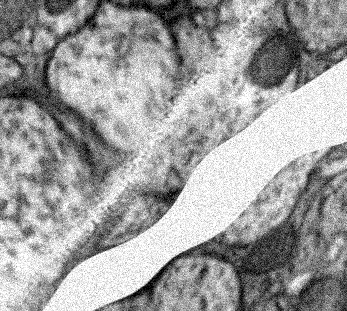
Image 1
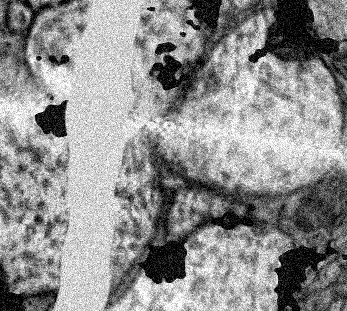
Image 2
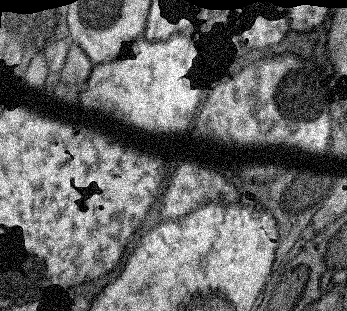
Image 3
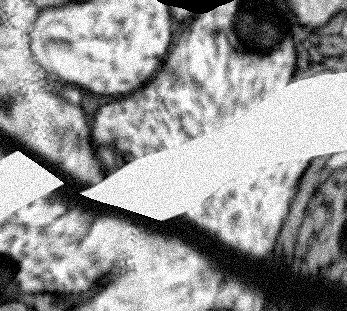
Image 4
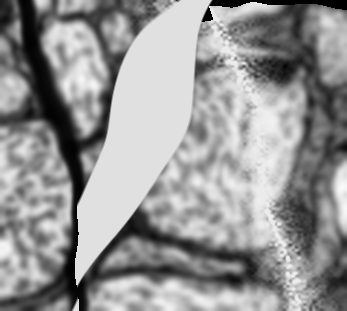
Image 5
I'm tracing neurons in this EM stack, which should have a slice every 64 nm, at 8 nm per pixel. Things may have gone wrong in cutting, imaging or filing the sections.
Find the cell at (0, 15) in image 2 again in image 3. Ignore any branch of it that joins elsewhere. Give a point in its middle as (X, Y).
(57, 55)

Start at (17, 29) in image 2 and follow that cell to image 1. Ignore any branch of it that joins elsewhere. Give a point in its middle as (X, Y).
(44, 43)

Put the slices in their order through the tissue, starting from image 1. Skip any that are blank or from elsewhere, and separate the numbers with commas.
1, 4, 3, 2, 5

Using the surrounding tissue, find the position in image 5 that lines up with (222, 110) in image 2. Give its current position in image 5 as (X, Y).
(210, 169)

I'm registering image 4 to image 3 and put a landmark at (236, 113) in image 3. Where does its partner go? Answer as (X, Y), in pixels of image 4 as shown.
(204, 50)

